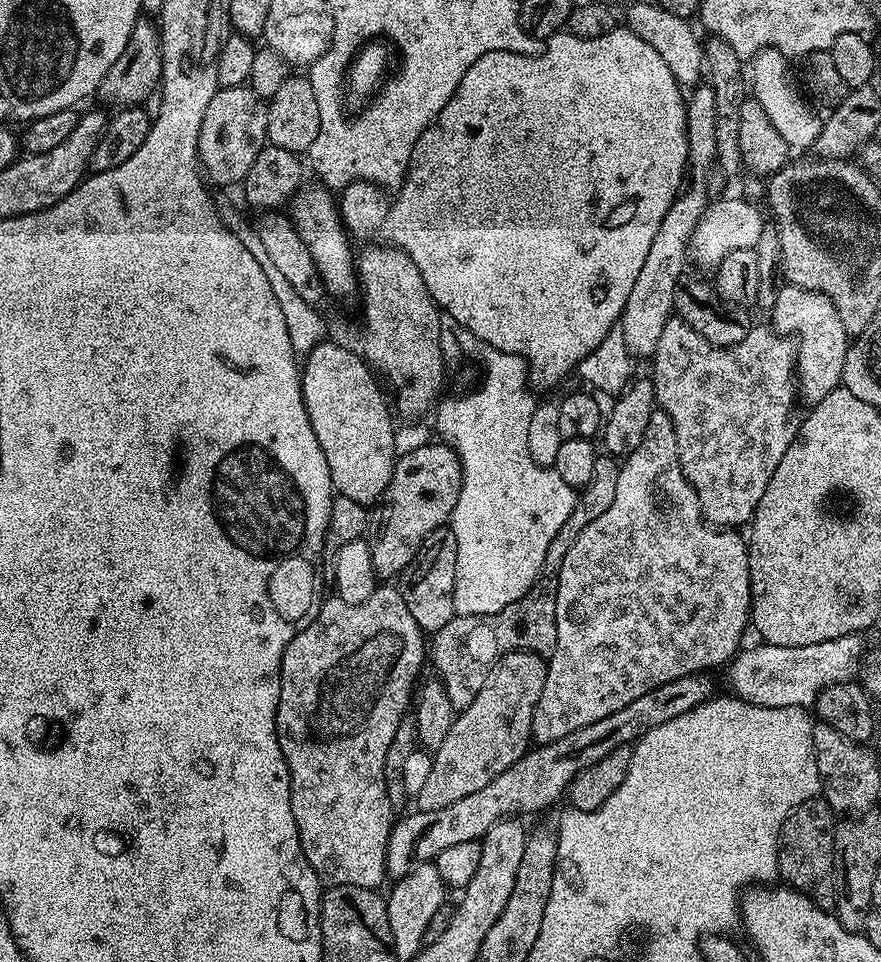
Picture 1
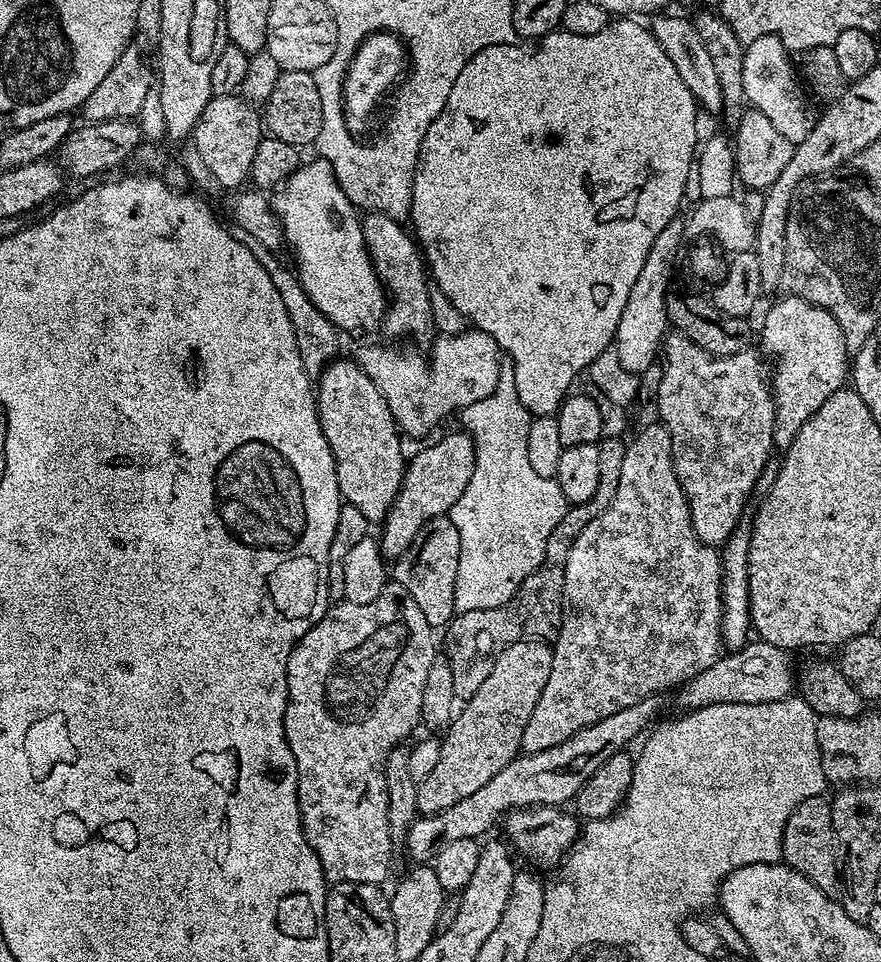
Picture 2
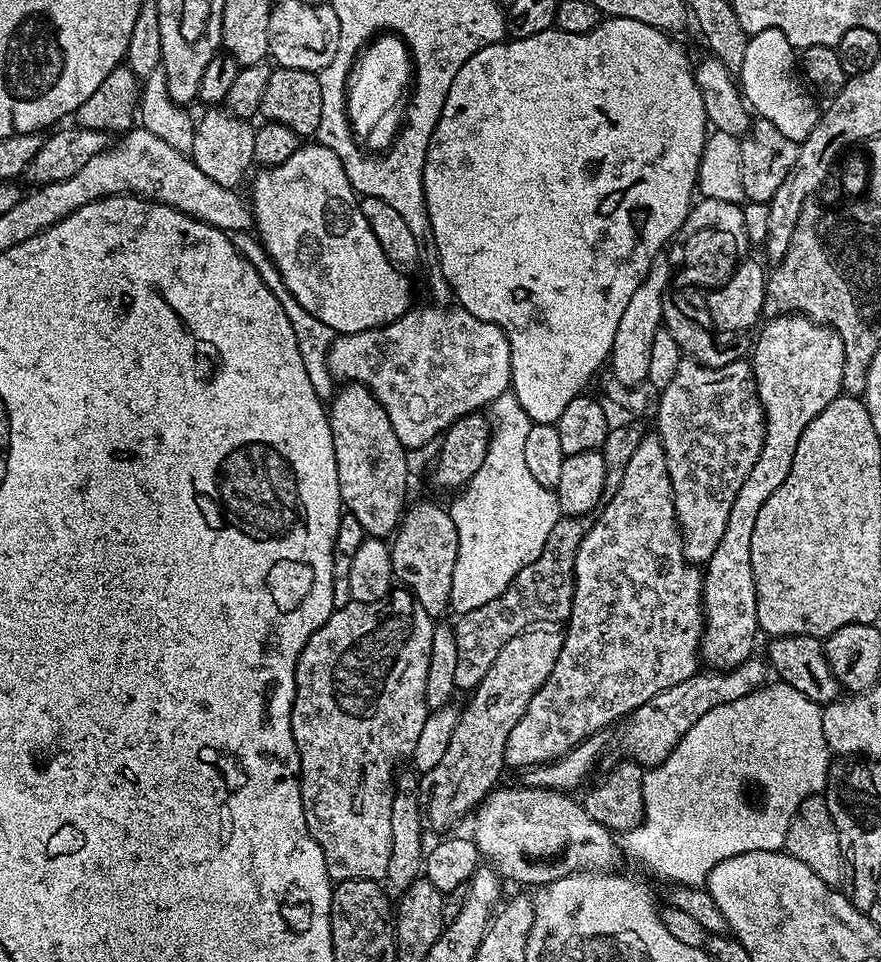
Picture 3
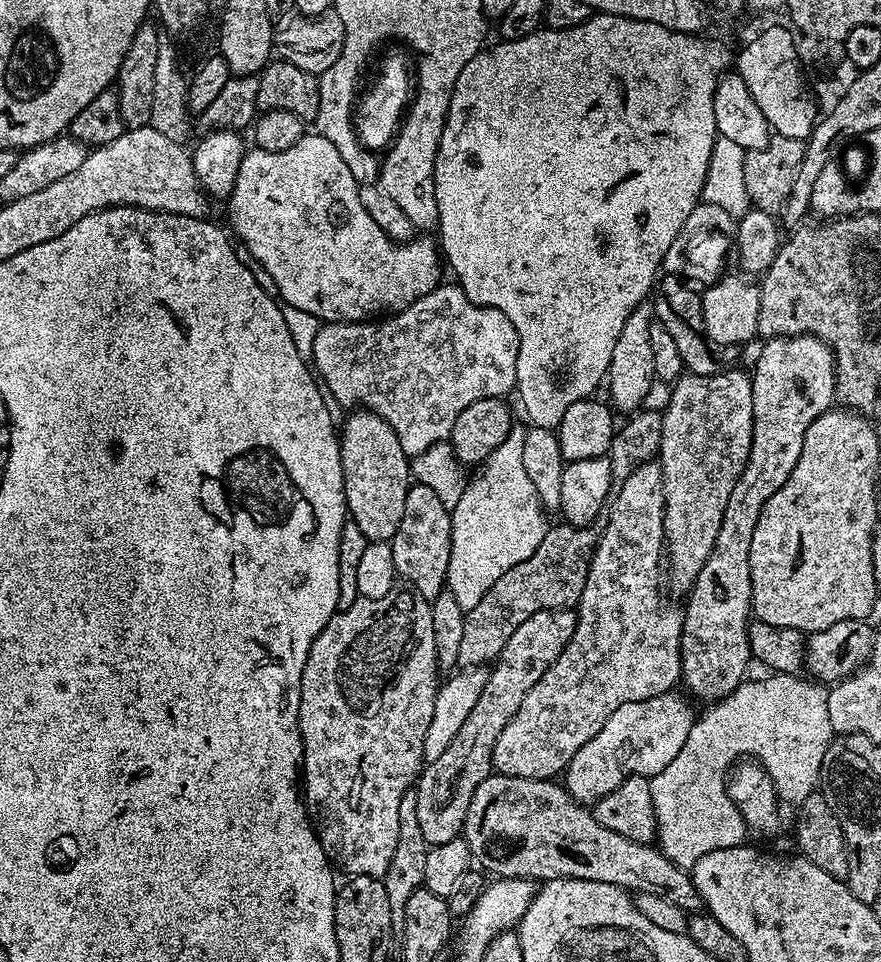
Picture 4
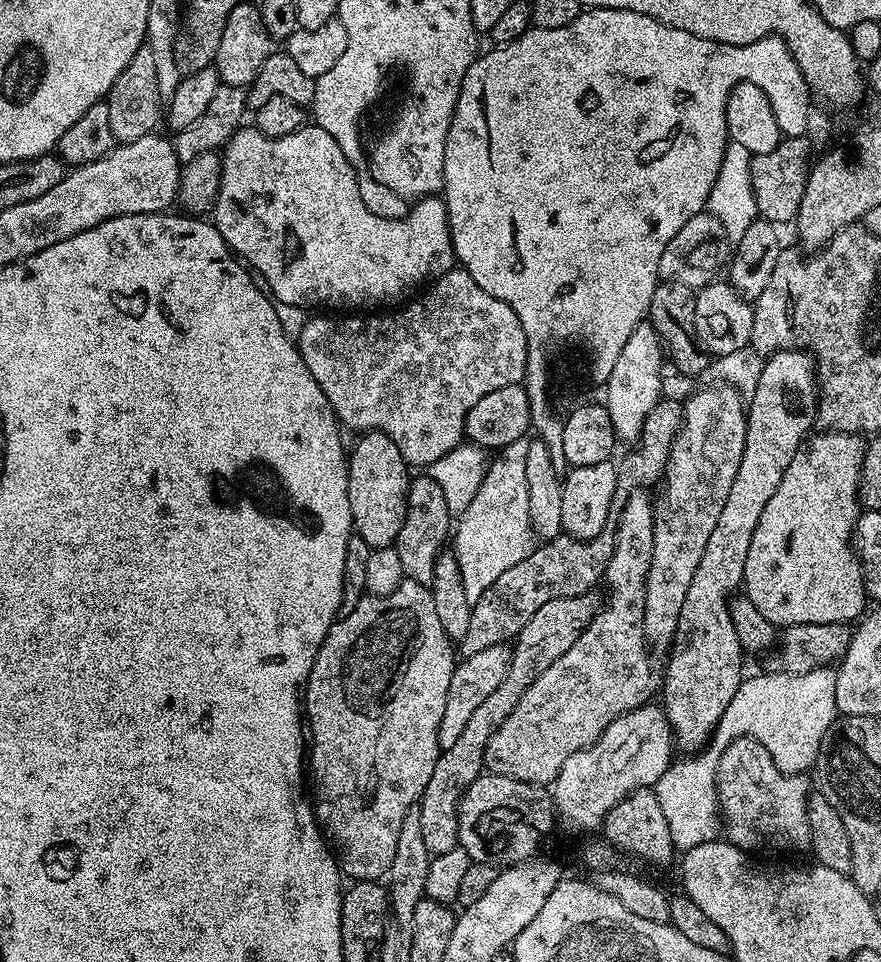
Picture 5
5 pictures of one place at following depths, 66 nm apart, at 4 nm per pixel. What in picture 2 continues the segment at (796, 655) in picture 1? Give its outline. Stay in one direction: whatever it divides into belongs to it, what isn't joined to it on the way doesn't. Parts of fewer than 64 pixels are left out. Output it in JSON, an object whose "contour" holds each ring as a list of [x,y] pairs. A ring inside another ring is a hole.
{"contour":[[[756,638],[744,645],[721,655],[714,666],[702,670],[694,678],[690,678],[679,689],[681,709],[691,710],[694,708],[705,708],[711,704],[769,704],[775,700],[785,700],[794,692],[794,664],[788,661],[789,653],[785,649],[774,646],[770,642]]]}

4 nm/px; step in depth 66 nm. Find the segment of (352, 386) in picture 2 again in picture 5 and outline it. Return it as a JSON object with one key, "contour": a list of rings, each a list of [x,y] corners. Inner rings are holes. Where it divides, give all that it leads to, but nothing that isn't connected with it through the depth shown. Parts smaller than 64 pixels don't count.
{"contour":[[[365,432],[355,437],[356,445],[351,445],[347,453],[348,461],[348,501],[355,535],[366,542],[368,549],[393,547],[398,538],[398,530],[402,530],[402,518],[406,518],[406,494],[410,479],[409,465],[404,463],[402,454],[390,438],[381,432]]]}

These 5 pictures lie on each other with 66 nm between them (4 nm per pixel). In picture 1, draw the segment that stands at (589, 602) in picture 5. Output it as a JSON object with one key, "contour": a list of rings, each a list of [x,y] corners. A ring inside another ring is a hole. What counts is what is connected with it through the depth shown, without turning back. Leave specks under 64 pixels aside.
{"contour":[[[511,652],[496,661],[474,702],[459,709],[442,746],[435,748],[430,775],[414,798],[419,811],[442,810],[458,798],[475,794],[524,756],[533,743],[532,719],[547,673],[547,659],[539,652]]]}

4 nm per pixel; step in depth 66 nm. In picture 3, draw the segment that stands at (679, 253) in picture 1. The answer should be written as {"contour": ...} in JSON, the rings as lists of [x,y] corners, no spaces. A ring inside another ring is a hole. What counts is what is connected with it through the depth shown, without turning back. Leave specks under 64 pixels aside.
{"contour":[[[667,255],[655,256],[646,278],[642,278],[642,286],[634,290],[630,303],[622,313],[622,319],[618,321],[618,331],[614,333],[614,346],[610,357],[610,372],[625,388],[633,388],[648,379],[650,348],[654,334],[662,327],[662,297],[669,291],[668,279],[673,279],[673,276],[674,269],[669,264]]]}

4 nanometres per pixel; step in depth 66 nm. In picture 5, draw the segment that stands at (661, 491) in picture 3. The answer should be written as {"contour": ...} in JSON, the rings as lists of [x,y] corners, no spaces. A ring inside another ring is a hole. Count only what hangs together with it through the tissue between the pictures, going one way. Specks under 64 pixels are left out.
{"contour":[[[644,490],[635,492],[619,512],[617,520],[620,521],[615,521],[616,545],[603,579],[603,583],[608,584],[609,600],[607,596],[606,606],[601,607],[590,626],[582,630],[574,646],[570,646],[570,650],[566,650],[566,654],[562,654],[554,666],[546,666],[546,670],[542,670],[542,674],[530,682],[512,713],[494,730],[484,751],[484,767],[491,775],[550,786],[558,778],[558,770],[562,770],[570,754],[578,754],[578,750],[594,743],[617,716],[649,703],[655,692],[657,695],[658,670],[656,674],[656,668],[652,665],[653,653],[648,639],[644,637],[644,587],[654,550],[656,517],[653,497],[648,495]]]}

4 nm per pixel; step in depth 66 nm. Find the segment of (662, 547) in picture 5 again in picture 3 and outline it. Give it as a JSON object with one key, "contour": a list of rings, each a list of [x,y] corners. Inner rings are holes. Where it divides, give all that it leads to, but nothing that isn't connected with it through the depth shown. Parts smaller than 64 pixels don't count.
{"contour":[[[681,359],[676,375],[660,393],[654,421],[655,435],[662,442],[662,450],[666,454],[666,470],[670,474],[684,558],[689,564],[703,566],[722,539],[726,521],[730,518],[730,506],[734,506],[734,498],[738,498],[738,490],[746,474],[750,474],[754,462],[758,462],[758,454],[762,450],[764,411],[756,393],[751,363],[743,359],[730,362],[730,366],[707,368],[696,360]]]}

